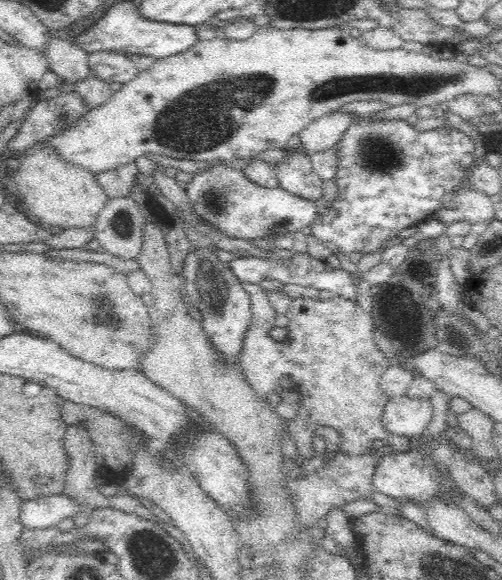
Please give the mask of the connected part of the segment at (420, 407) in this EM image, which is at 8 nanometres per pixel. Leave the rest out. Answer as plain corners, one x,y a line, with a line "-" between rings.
403,395
390,398
383,414
383,423
386,430
414,439
425,432
433,414
430,399

